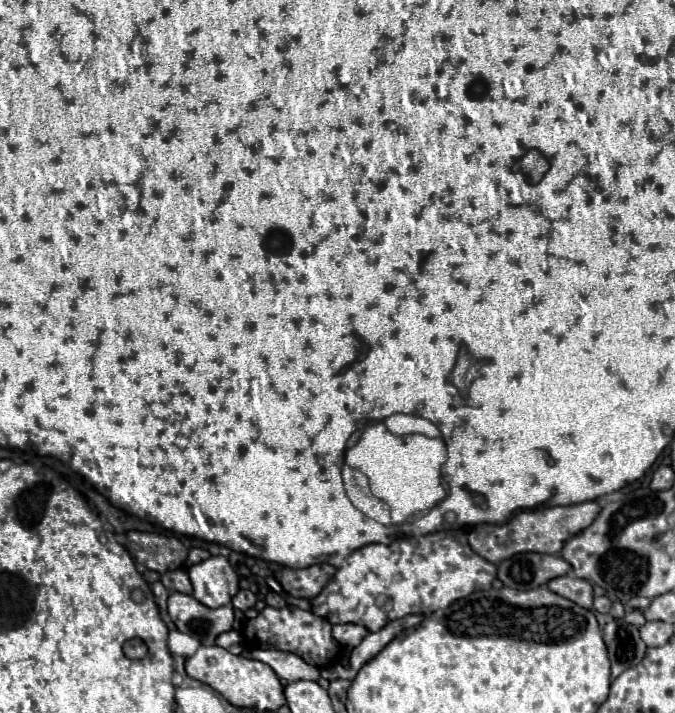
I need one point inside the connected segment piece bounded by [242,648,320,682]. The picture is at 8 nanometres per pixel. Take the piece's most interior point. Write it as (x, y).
(288, 666)

